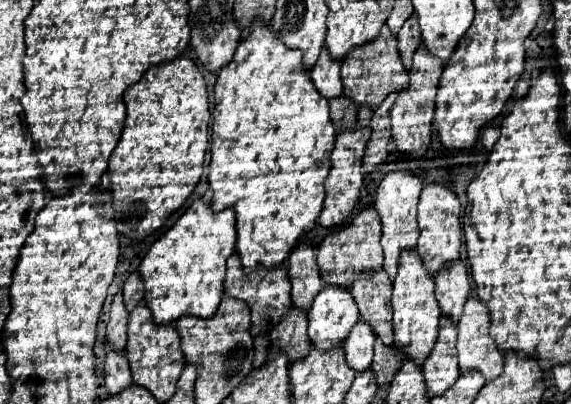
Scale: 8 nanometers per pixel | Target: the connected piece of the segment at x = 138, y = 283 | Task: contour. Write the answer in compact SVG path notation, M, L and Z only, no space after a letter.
M131 273L129 279L125 281L123 299L125 299L127 311L133 311L135 305L139 305L143 301L143 281L141 281L139 273Z

